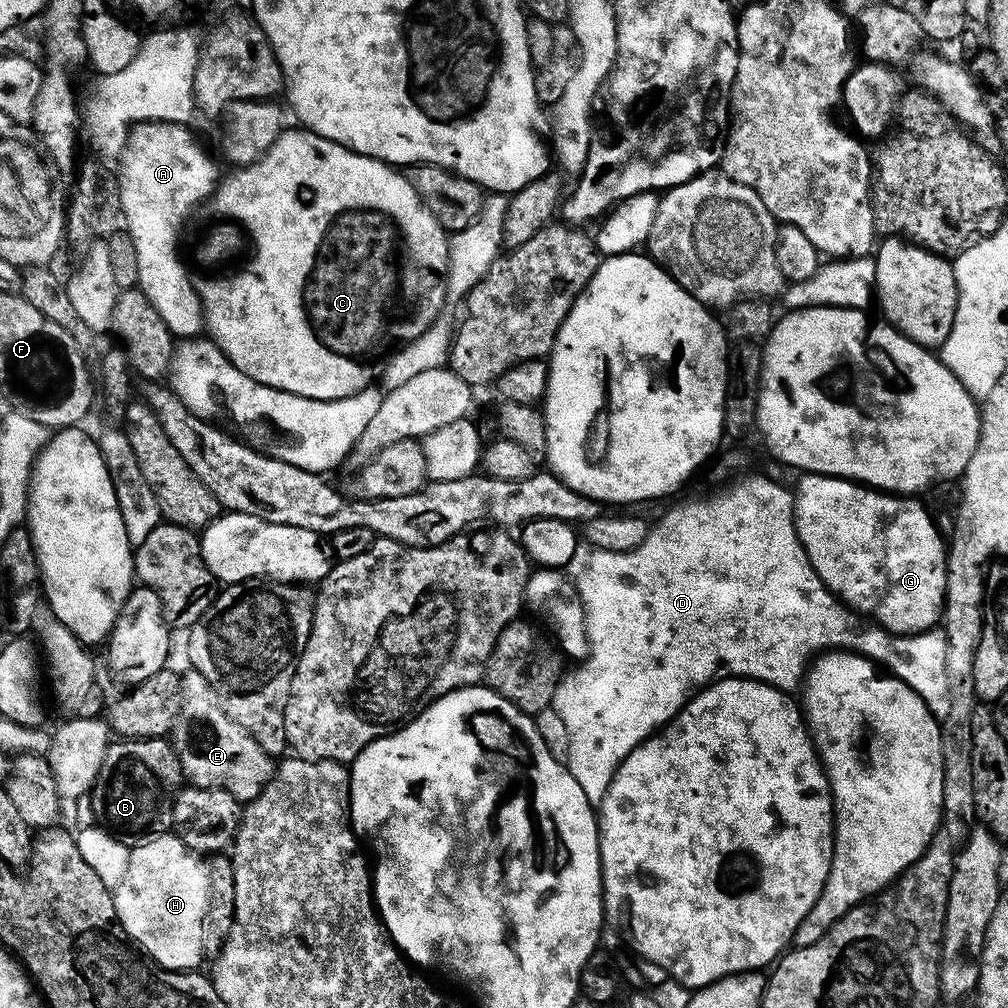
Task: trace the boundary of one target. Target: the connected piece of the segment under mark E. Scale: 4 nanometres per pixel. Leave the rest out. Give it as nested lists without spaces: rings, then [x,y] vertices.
[[[188,670],[188,673],[178,680],[178,699],[176,701],[176,715],[172,717],[172,731],[170,733],[170,743],[176,751],[176,757],[180,763],[183,775],[188,776],[193,785],[198,788],[225,788],[231,796],[235,796],[241,802],[253,800],[260,792],[261,788],[272,778],[274,771],[273,761],[238,726],[238,722],[228,719],[224,713],[224,707],[220,705],[220,699],[216,697],[216,692],[202,678],[202,674],[195,670]]]

